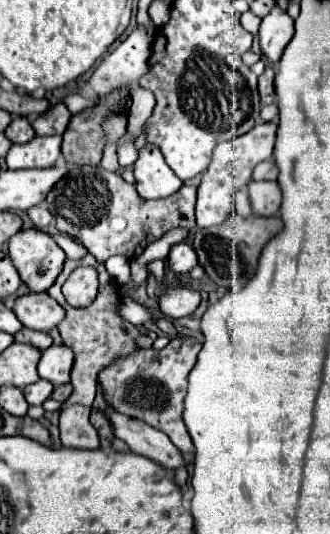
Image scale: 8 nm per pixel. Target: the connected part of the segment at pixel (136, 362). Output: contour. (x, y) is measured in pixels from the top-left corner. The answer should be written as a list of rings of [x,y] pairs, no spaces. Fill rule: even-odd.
[[[178,335],[160,351],[152,349],[152,347],[136,349],[128,357],[114,359],[108,367],[104,367],[100,371],[100,377],[98,377],[102,391],[104,391],[104,399],[116,411],[120,411],[128,417],[140,419],[140,421],[148,423],[150,427],[166,433],[182,453],[192,453],[194,445],[192,445],[188,429],[182,421],[182,413],[184,413],[184,395],[186,395],[186,385],[188,385],[188,373],[192,371],[200,349],[202,349],[202,345],[196,339]]]

